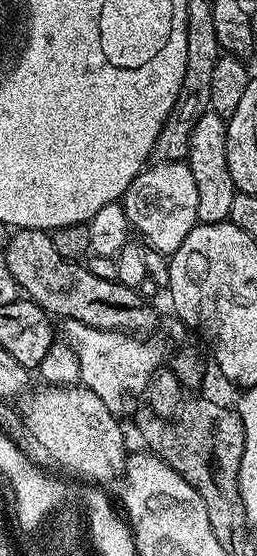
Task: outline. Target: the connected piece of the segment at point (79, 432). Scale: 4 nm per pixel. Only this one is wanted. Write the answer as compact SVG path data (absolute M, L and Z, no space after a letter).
M39 384L28 389L26 393L18 399L19 414L23 417L23 426L35 437L35 442L56 462L59 466L64 466L71 474L76 474L76 479L86 480L92 484L108 484L120 477L123 473L123 463L125 461L125 449L123 450L123 430L119 427L119 422L113 411L106 406L93 392L85 385L77 386L48 386Z

